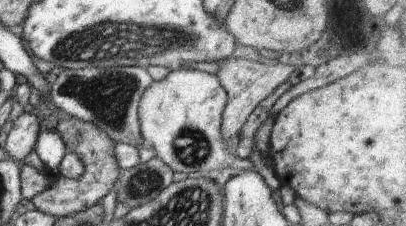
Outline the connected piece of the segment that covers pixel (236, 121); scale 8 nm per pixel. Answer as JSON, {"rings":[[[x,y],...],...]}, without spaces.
{"rings":[[[230,56],[224,60],[213,60],[212,62],[217,65],[215,77],[226,93],[226,104],[222,111],[220,123],[220,136],[223,142],[231,139],[233,135],[238,135],[238,131],[241,129],[241,125],[245,123],[249,113],[255,109],[259,101],[265,99],[280,83],[287,80],[296,63],[296,61],[291,62],[291,66],[280,63],[267,65]]]}

